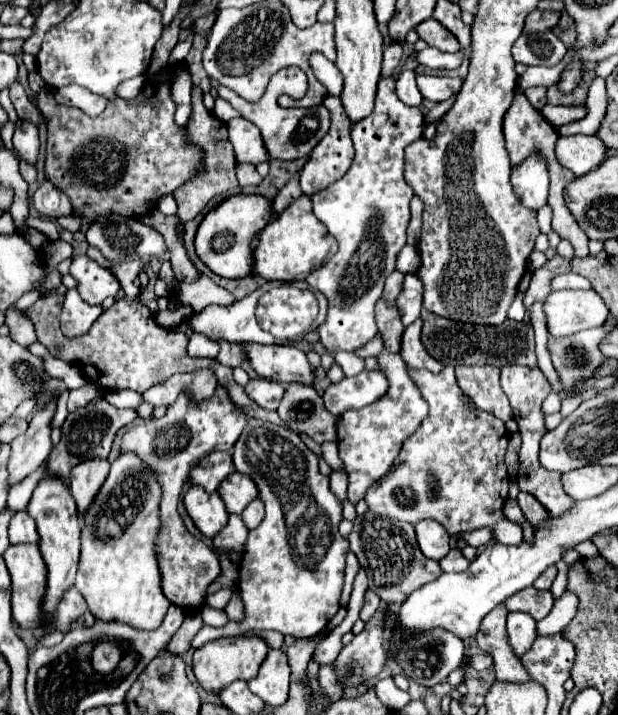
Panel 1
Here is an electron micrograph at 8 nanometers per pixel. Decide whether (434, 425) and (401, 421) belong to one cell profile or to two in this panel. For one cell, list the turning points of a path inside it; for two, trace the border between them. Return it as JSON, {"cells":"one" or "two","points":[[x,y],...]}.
{"cells":"two","points":[[397,461],[397,456],[400,454],[404,441],[418,430],[418,427],[429,415],[429,405],[424,401],[417,384]]}

